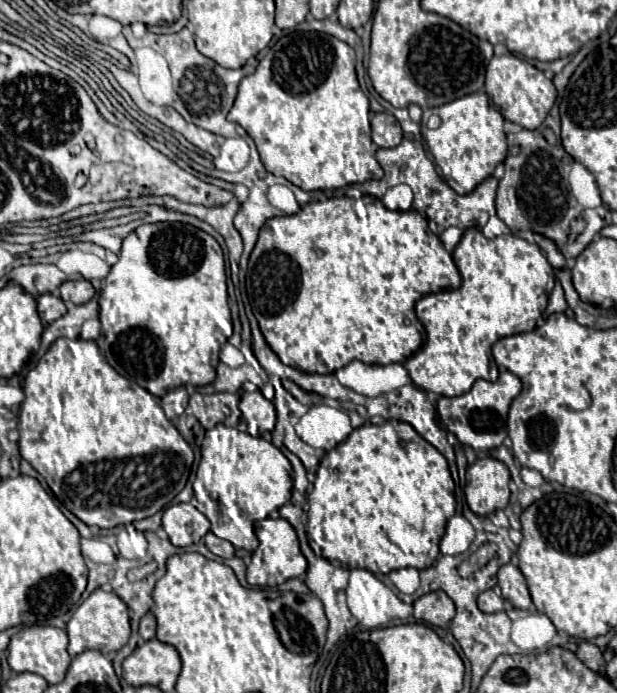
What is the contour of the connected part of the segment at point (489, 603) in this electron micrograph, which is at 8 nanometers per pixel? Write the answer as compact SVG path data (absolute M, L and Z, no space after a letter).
M493 589L489 591L483 591L477 599L479 603L479 609L483 613L497 613L497 611L503 611L503 597L499 597Z

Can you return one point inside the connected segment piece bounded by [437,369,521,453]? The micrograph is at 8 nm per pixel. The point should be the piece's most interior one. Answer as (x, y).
(478, 418)

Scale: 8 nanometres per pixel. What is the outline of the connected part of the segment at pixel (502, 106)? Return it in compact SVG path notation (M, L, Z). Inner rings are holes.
M511 53L493 57L491 63L487 65L485 93L489 95L491 103L499 109L499 113L507 121L519 123L525 129L537 129L549 115L549 109L553 107L555 97L557 97L557 89L555 89L553 81L547 79L543 71L539 71L531 63L519 59Z

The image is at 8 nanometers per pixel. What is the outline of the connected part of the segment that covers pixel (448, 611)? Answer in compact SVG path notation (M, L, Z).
M431 591L413 603L413 617L423 623L447 627L455 617L455 603L445 591Z

